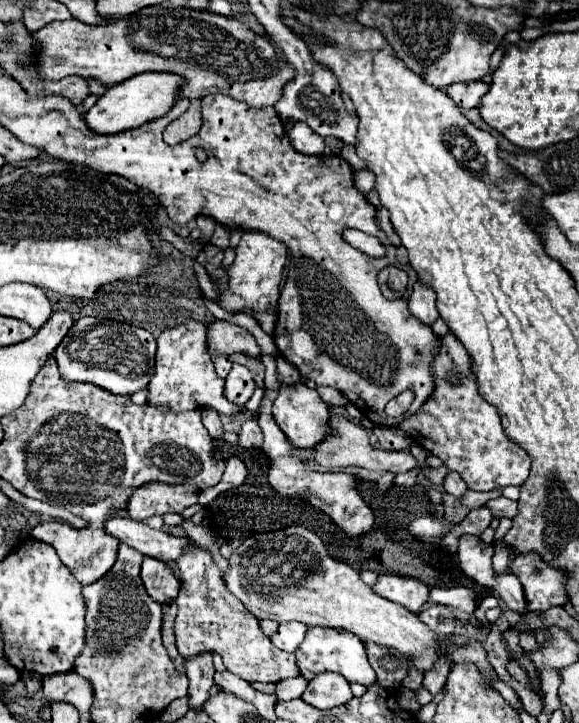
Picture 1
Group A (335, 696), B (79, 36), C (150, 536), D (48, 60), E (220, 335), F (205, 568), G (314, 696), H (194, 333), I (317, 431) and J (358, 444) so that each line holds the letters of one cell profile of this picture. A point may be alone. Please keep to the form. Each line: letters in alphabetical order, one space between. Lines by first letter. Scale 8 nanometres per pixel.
A G
B D
C
E
F
H
I
J

